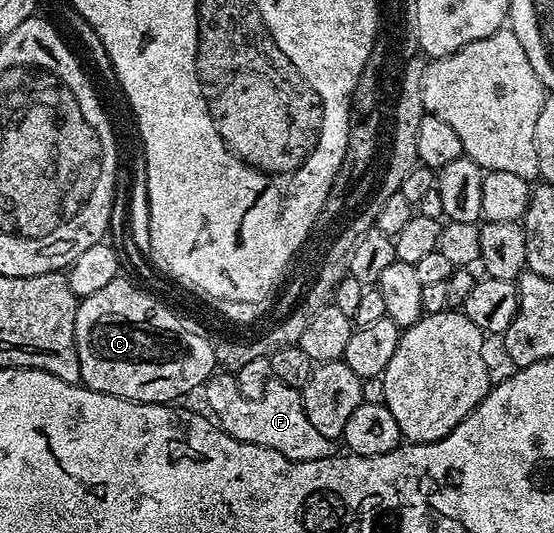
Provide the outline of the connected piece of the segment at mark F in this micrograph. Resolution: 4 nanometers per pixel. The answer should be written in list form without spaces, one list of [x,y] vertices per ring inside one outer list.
[[[270,381],[261,388],[258,399],[249,399],[248,396],[242,395],[243,388],[233,382],[214,382],[205,384],[206,403],[218,414],[216,419],[222,430],[228,432],[232,438],[276,449],[295,463],[327,459],[329,455],[335,454],[335,440],[324,437],[324,433],[320,433],[320,429],[316,429],[316,425],[308,421],[308,413],[302,404],[299,388],[279,381]]]

